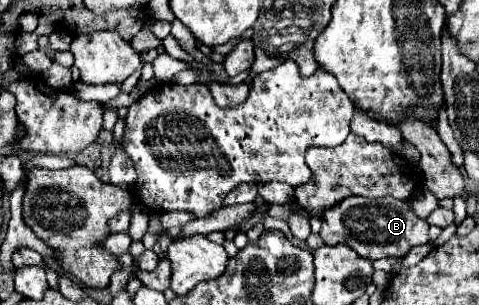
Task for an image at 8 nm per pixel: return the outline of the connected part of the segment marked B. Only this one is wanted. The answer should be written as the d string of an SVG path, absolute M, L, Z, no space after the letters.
M352 195L342 199L340 203L336 203L332 209L324 211L322 215L322 229L320 229L320 237L324 239L326 245L346 245L350 249L354 249L360 257L376 261L376 259L384 259L384 257L404 257L412 247L416 245L424 245L428 243L428 223L424 219L420 219L412 207L410 201L400 201L394 197L380 197L380 199L368 199L368 197L360 197L360 195Z

